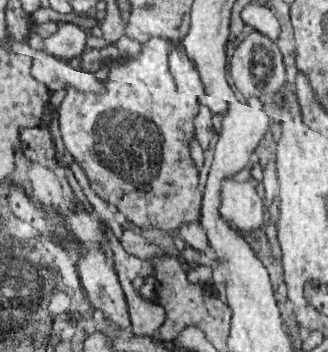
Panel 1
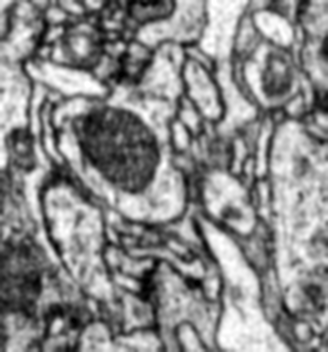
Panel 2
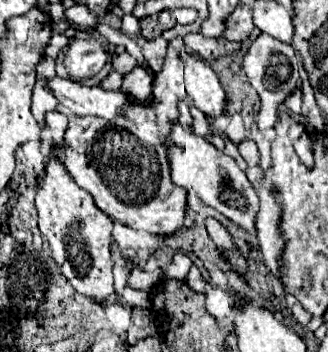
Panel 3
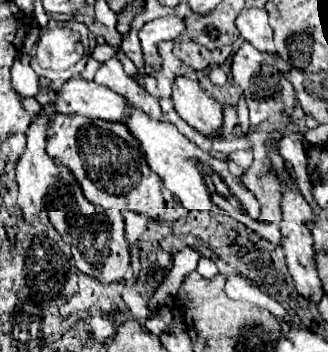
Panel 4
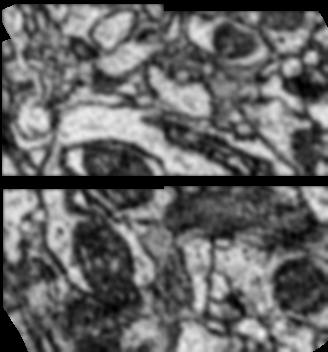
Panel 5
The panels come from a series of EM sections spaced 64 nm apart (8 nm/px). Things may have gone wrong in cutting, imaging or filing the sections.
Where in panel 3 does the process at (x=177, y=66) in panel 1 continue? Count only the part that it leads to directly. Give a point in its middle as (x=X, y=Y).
(x=201, y=84)

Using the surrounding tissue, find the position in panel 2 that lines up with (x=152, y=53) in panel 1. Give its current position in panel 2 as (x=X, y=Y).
(x=163, y=55)

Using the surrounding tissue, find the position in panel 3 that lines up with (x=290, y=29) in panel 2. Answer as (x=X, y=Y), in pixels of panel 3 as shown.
(x=286, y=16)

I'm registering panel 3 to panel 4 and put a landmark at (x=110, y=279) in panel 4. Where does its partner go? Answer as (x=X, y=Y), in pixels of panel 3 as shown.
(x=96, y=287)

